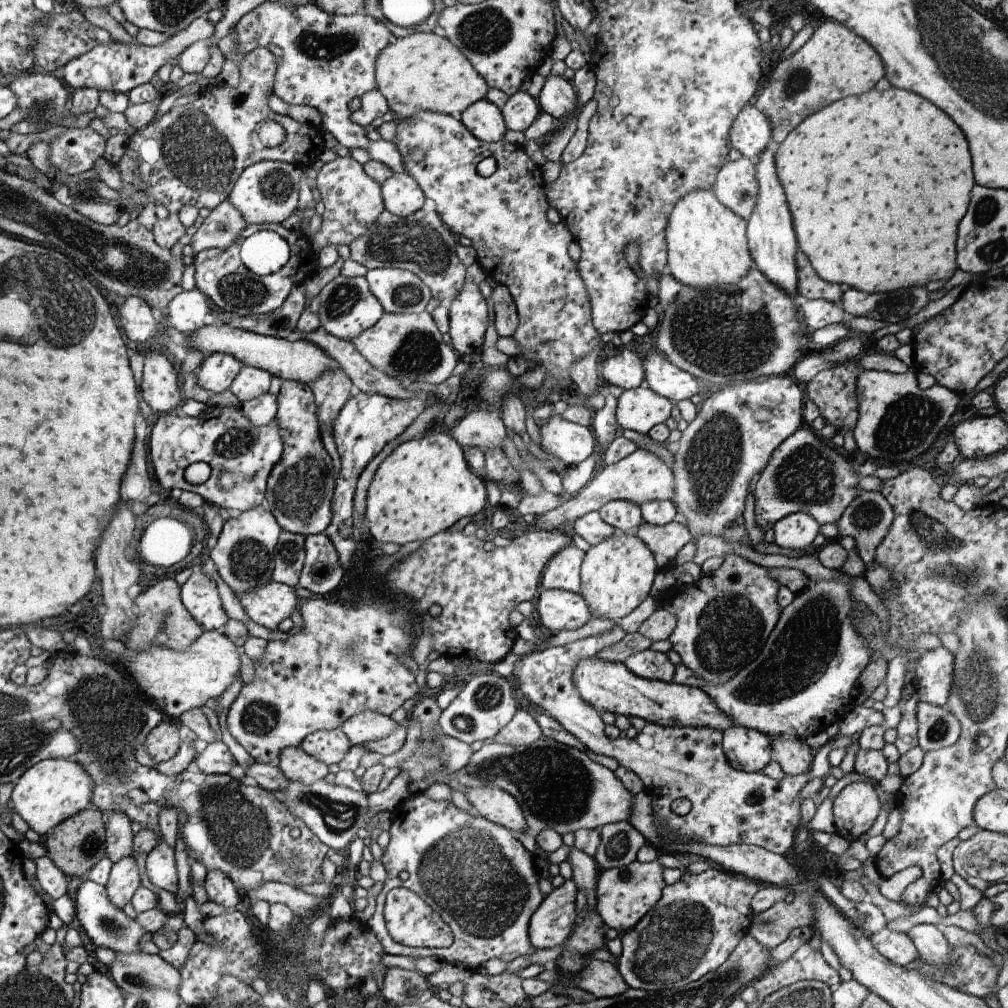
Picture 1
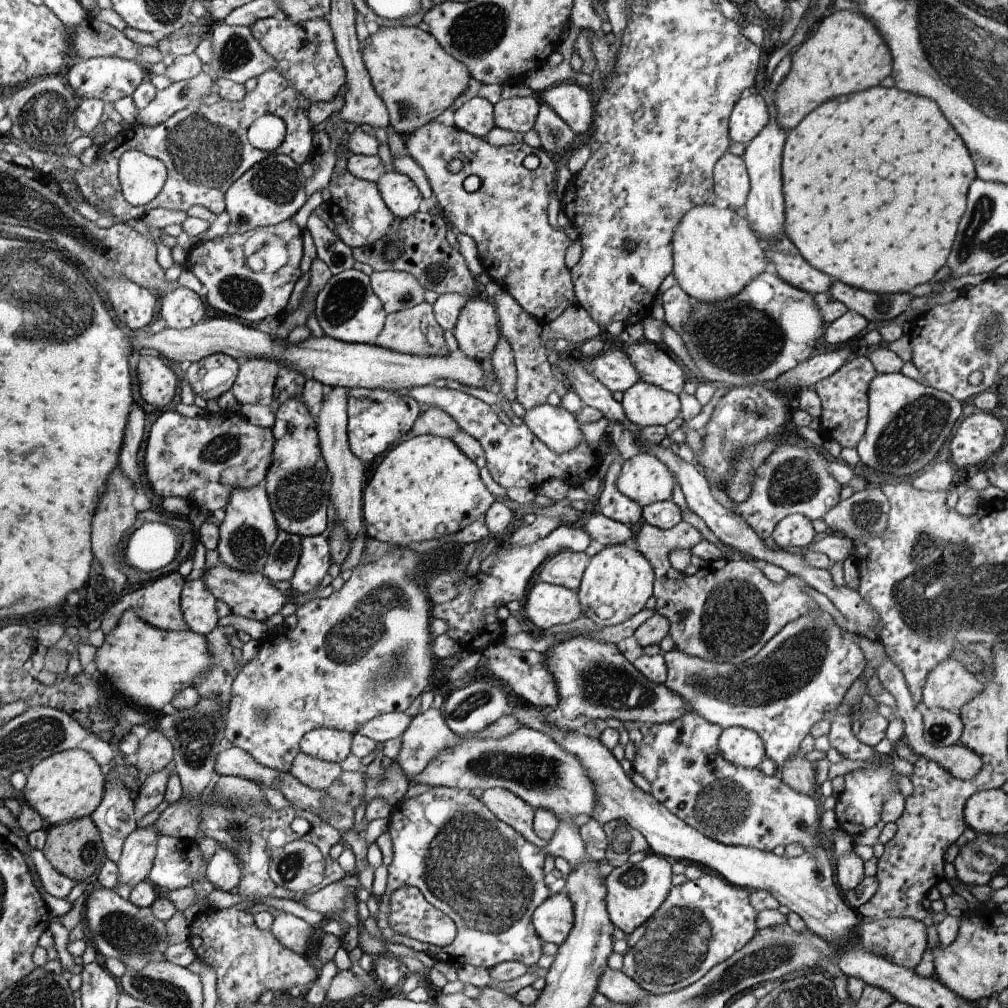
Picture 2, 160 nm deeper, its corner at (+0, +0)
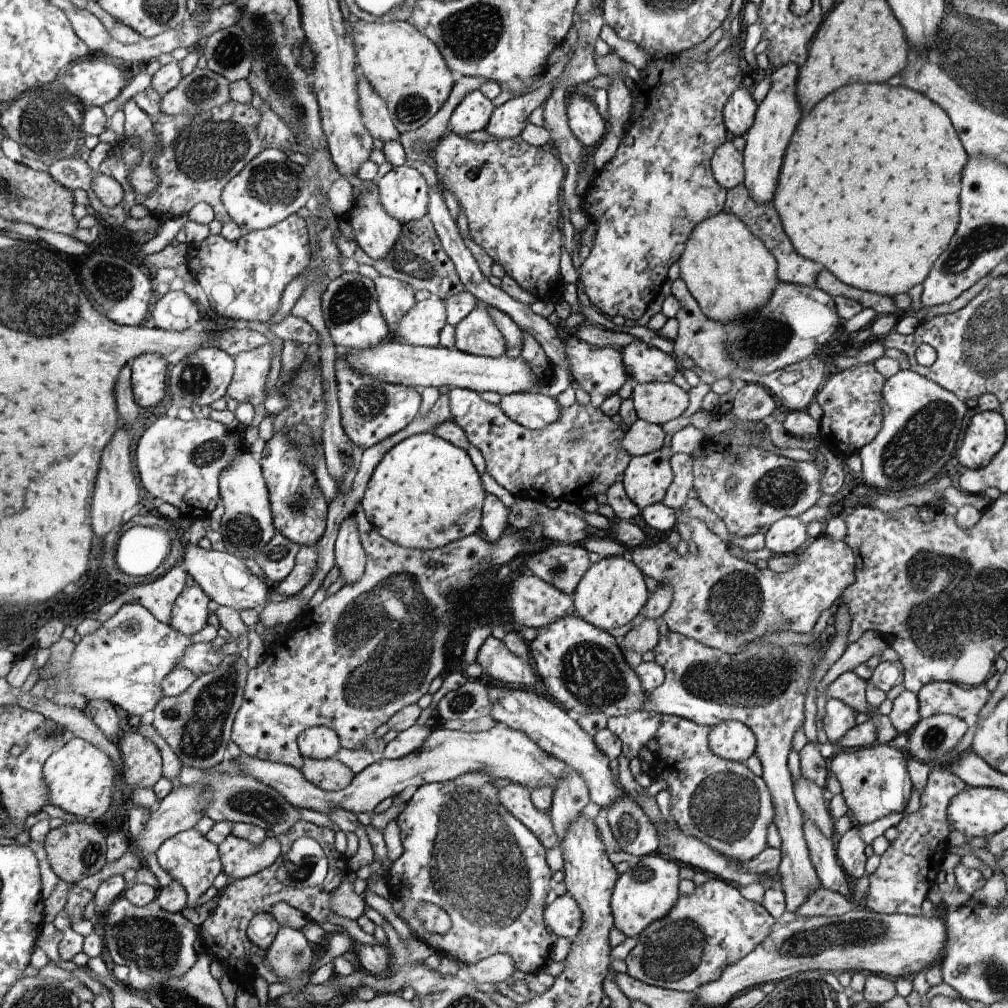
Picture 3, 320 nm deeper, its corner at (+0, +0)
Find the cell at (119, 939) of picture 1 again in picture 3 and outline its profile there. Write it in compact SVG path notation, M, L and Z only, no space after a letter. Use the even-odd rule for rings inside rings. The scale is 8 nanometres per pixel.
M121 895L108 906L103 917L107 952L116 965L128 966L128 987L134 992L141 994L142 990L152 990L172 978L183 978L199 961L194 950L198 928L181 913L172 914L160 908L156 899L144 907L136 907Z

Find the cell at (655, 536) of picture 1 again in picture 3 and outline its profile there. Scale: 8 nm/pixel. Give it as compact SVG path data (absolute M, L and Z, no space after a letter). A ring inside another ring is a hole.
M674 454L669 462L673 471L673 482L666 492L663 504L674 510L675 518L684 518L684 522L690 522L691 540L696 544L699 554L694 556L689 553L684 558L678 554L676 549L670 548L665 540L638 546L629 551L629 556L634 564L644 572L644 575L672 590L672 602L662 616L670 631L692 638L708 648L720 650L726 654L743 651L747 644L756 638L760 640L759 642L763 642L766 634L782 631L811 632L822 612L837 605L844 590L855 582L855 552L847 546L845 541L836 542L823 534L802 552L800 562L797 562L792 570L788 570L786 573L776 573L768 569L760 570L755 564L732 556L728 552L726 543L713 534L704 521L691 516L684 510L686 502L689 500L689 491L694 486L693 458L686 454Z

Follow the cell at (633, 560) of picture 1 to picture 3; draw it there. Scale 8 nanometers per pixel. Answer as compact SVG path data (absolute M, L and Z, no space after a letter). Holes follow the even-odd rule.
M629 555L608 556L591 564L573 593L575 613L595 628L610 632L630 624L648 603L650 592L644 572Z

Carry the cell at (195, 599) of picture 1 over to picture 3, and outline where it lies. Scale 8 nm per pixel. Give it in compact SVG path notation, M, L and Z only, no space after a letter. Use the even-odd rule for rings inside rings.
M198 586L186 587L175 602L170 627L186 634L196 636L208 625L211 598Z

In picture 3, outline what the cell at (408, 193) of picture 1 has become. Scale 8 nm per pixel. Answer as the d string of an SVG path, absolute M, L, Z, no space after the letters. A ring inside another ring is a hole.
M398 166L376 183L382 209L404 225L428 213L430 188L422 174L412 166Z

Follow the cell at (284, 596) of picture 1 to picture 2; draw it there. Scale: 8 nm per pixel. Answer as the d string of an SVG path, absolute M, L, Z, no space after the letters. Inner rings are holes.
M218 562L214 568L208 568L202 574L202 579L207 583L216 599L222 600L230 607L232 613L239 616L263 622L284 608L286 598L280 590L272 586L272 582L262 576L262 573L244 574L238 570L232 570L224 562Z

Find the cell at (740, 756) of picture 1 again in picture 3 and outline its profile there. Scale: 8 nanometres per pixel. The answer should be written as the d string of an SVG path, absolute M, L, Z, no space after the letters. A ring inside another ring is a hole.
M726 721L712 727L710 750L719 758L745 763L756 754L757 741L752 730L739 721Z

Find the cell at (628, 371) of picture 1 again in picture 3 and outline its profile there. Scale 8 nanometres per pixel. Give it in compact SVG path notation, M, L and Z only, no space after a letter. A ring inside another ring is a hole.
M576 336L565 340L564 347L566 348L566 360L570 364L571 378L580 385L580 388L590 394L590 404L594 408L600 408L606 398L617 394L625 382L630 379L618 349L598 348L598 346L582 342Z

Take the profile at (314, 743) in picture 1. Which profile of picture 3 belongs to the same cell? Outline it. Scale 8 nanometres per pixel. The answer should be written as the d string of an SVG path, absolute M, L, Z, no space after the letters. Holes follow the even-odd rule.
M326 726L308 728L298 739L300 755L303 758L331 759L343 748L340 736Z

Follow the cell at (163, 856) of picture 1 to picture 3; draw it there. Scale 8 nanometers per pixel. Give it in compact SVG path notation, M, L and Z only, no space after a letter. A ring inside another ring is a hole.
M194 828L172 836L155 854L161 868L168 872L172 879L182 884L187 893L187 907L198 910L203 917L207 912L206 899L213 892L213 882L223 872L218 846L212 844L206 835Z

